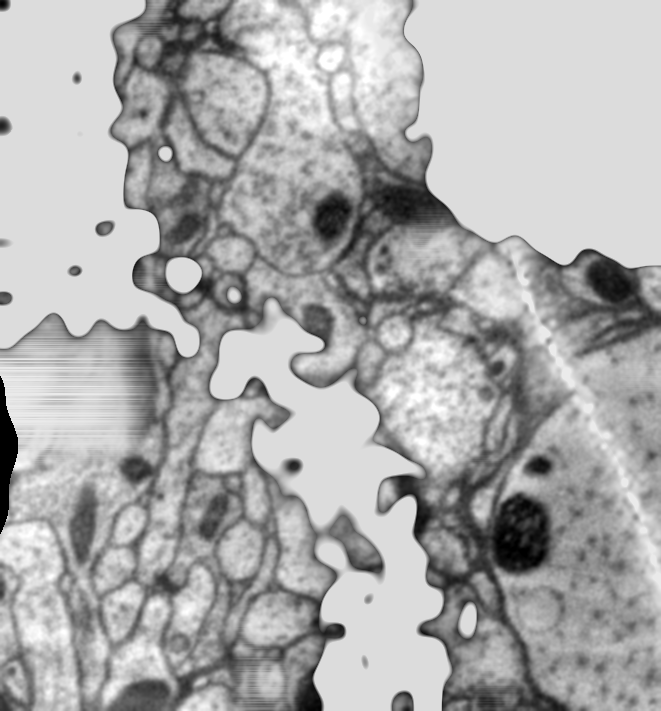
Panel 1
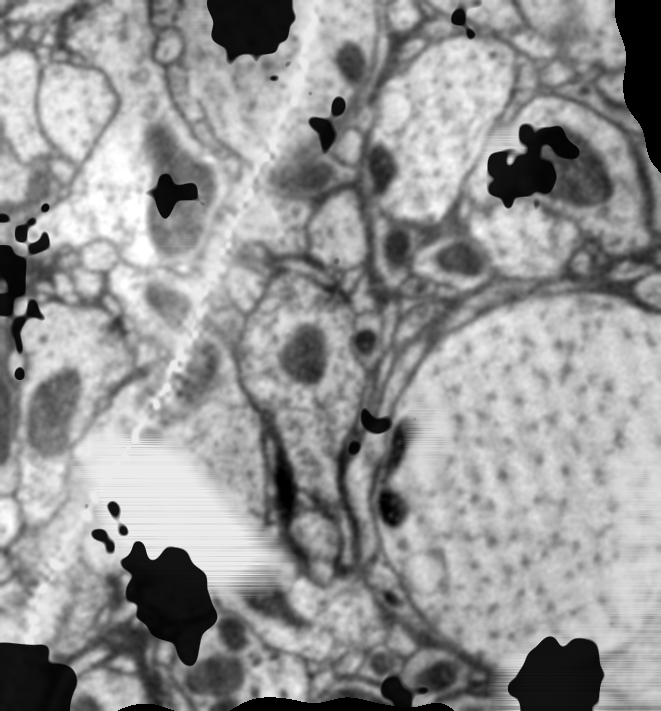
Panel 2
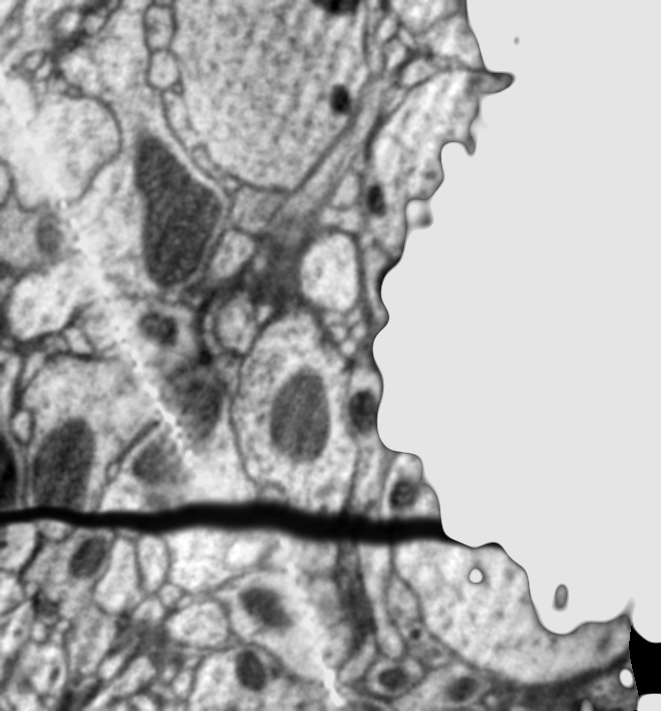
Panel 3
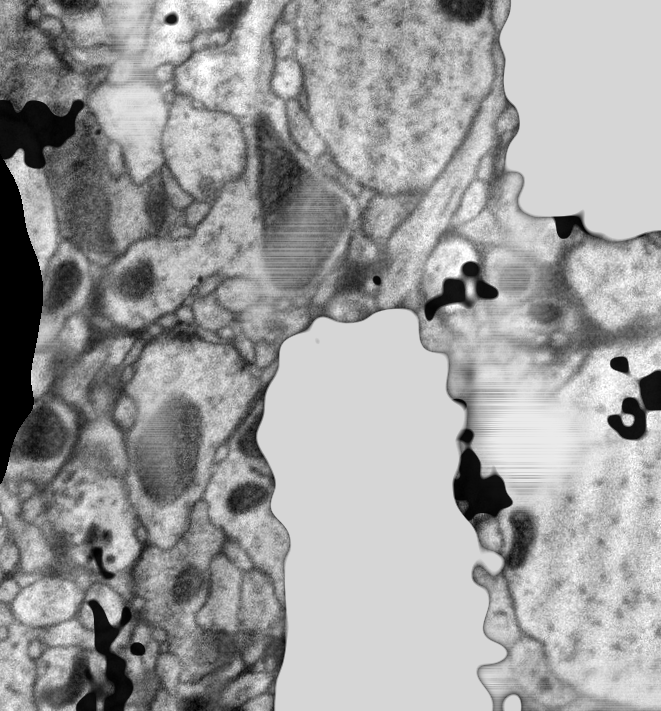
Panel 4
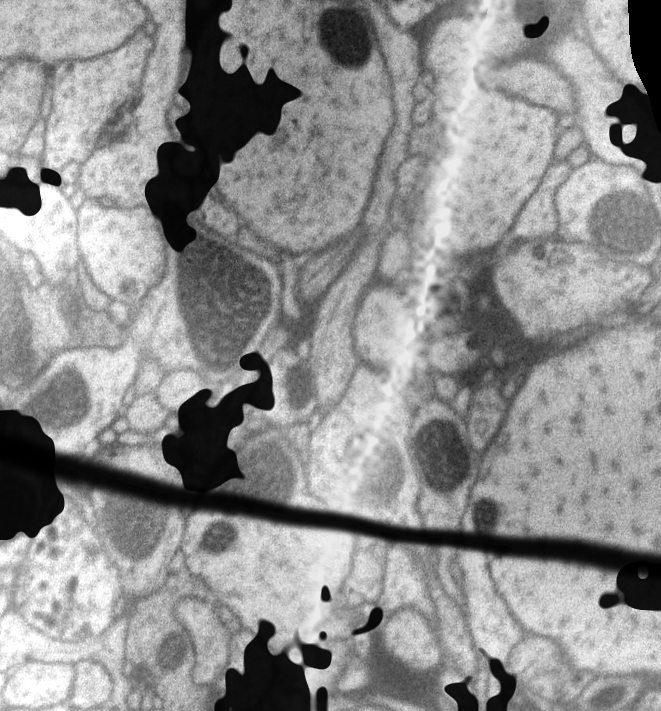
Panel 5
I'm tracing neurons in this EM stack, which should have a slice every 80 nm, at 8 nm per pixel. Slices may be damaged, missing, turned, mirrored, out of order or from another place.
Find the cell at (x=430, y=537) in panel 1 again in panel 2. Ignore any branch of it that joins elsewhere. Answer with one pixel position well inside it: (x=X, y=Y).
(x=316, y=534)

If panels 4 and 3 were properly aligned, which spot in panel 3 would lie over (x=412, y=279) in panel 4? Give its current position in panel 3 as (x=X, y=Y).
(x=289, y=268)

